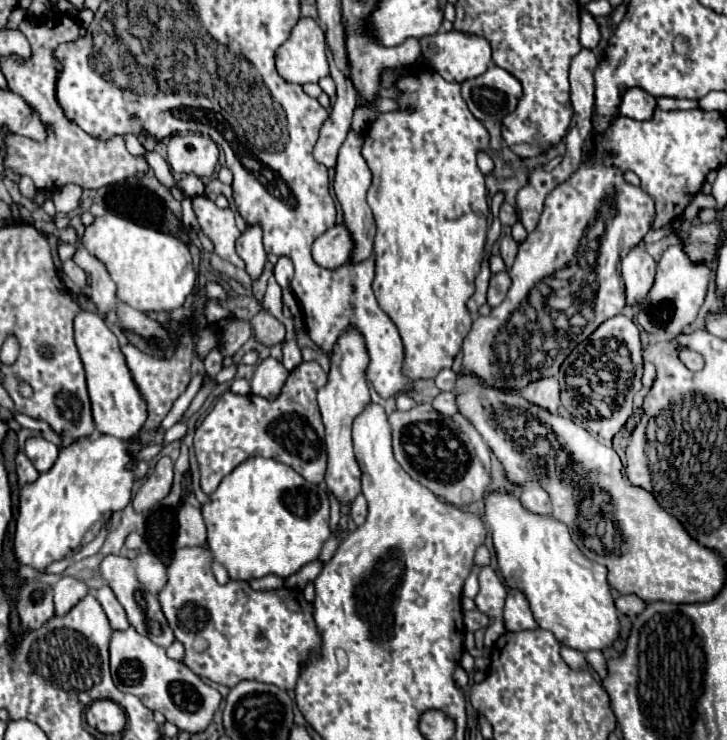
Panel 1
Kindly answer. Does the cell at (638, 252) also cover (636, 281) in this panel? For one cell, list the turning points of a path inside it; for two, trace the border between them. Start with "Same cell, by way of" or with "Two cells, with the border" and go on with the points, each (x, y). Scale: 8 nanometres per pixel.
Same cell, by way of (634, 279)

